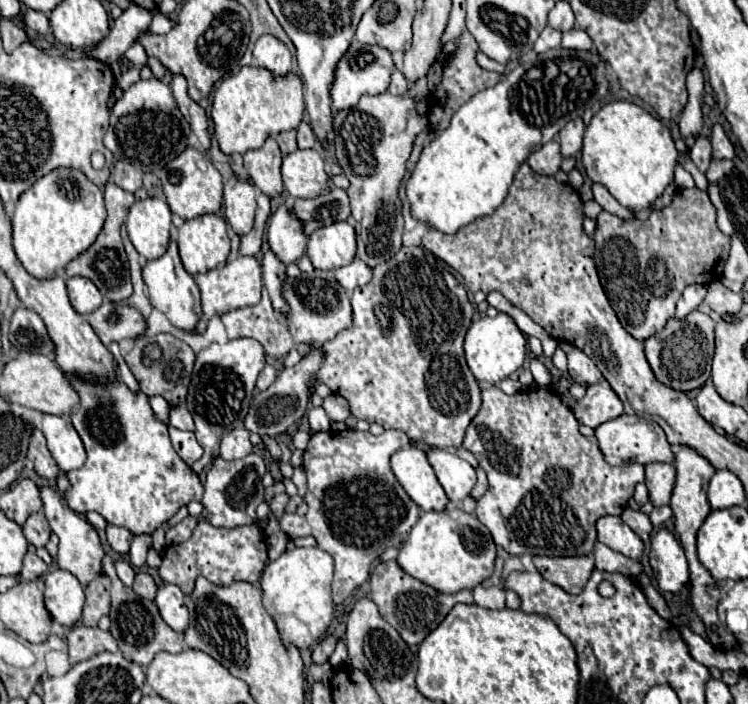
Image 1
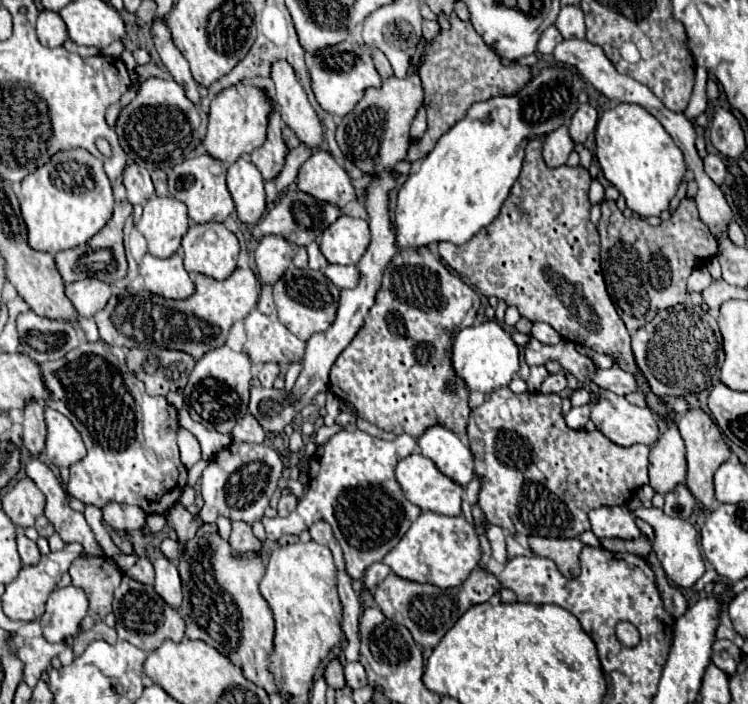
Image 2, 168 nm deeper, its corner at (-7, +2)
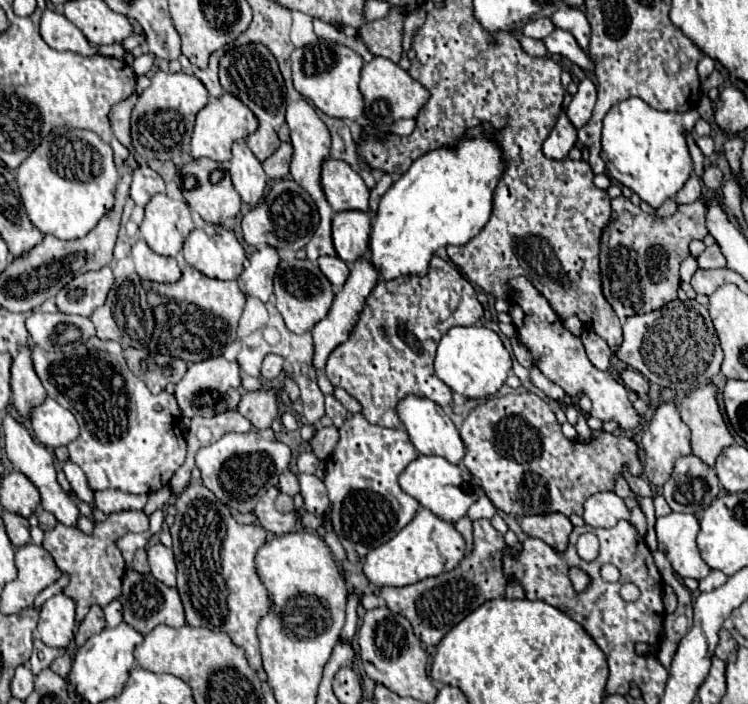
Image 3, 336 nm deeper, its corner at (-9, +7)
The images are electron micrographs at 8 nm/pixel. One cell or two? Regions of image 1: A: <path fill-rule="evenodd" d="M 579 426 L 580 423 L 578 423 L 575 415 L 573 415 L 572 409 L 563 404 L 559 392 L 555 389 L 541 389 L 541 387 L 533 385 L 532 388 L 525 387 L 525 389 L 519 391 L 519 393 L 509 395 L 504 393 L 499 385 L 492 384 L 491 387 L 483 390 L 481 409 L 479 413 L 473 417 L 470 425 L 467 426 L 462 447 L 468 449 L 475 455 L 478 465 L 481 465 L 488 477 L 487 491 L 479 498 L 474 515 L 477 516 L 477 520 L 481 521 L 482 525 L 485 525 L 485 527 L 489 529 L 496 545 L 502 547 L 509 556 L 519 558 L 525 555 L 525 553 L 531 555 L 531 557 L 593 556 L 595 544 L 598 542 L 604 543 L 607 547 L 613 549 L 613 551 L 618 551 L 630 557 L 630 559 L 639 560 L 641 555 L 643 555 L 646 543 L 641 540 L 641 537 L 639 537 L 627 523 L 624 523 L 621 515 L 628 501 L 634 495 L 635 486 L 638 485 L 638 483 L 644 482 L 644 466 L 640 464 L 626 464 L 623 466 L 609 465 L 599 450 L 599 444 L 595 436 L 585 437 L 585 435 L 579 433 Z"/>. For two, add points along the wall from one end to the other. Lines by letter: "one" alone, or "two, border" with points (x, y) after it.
A: two, border (620, 516), (605, 515), (596, 521), (595, 528), (598, 541)

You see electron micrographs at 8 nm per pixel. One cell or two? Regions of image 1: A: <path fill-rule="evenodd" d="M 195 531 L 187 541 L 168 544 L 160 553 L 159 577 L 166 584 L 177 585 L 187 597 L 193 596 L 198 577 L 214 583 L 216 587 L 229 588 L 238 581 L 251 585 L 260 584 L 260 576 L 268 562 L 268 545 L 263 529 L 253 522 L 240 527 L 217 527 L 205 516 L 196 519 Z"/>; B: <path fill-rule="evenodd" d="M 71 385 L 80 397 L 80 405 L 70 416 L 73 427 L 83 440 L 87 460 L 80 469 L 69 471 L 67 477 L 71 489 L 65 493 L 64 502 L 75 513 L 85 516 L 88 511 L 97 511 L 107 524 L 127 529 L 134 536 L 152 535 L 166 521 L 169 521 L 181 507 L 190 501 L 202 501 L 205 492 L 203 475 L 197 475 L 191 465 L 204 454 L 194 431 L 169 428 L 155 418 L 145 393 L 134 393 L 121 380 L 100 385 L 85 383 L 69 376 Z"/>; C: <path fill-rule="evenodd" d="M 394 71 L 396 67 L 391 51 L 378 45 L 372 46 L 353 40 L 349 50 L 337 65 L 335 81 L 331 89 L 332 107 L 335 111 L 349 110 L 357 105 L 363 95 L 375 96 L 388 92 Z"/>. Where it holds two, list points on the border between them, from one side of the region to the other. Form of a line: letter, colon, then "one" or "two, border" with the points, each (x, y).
A: one
B: two, border (170, 428), (172, 447), (190, 466)
C: one

